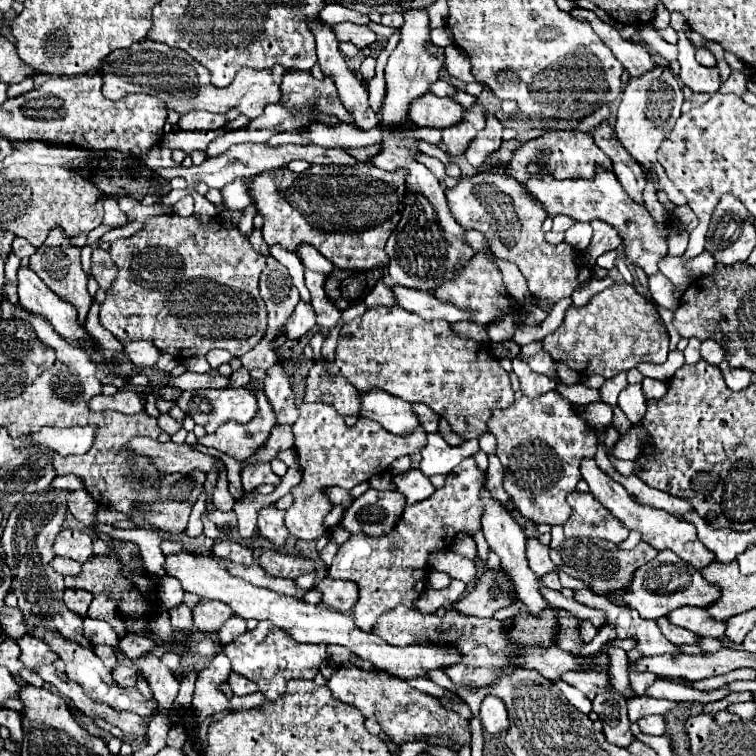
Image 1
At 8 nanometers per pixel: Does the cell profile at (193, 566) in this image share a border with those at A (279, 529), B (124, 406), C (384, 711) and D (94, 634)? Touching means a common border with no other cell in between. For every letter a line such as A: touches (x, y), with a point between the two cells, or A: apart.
A: apart
B: apart
C: touches (392, 674)
D: apart

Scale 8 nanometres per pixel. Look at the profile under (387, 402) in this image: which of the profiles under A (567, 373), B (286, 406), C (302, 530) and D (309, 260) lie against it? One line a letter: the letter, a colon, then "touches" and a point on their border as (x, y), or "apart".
A: apart
B: apart
C: touches (385, 428)
D: apart

